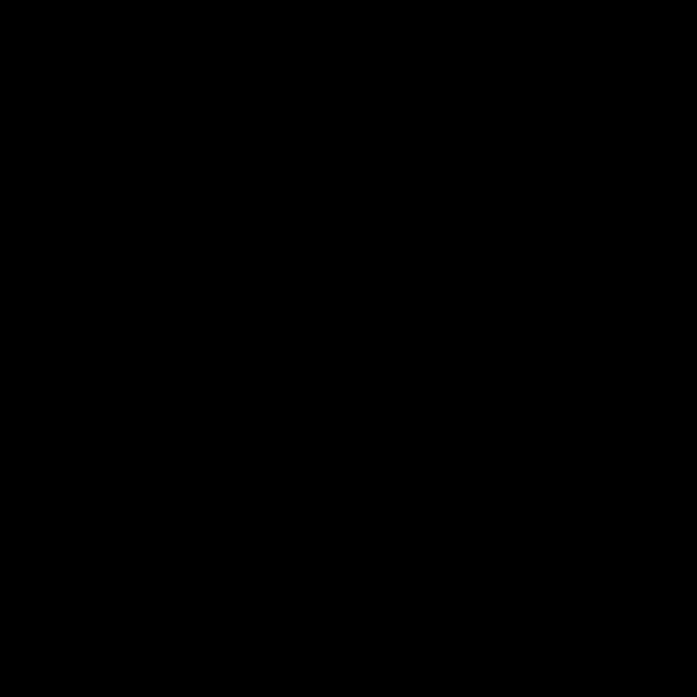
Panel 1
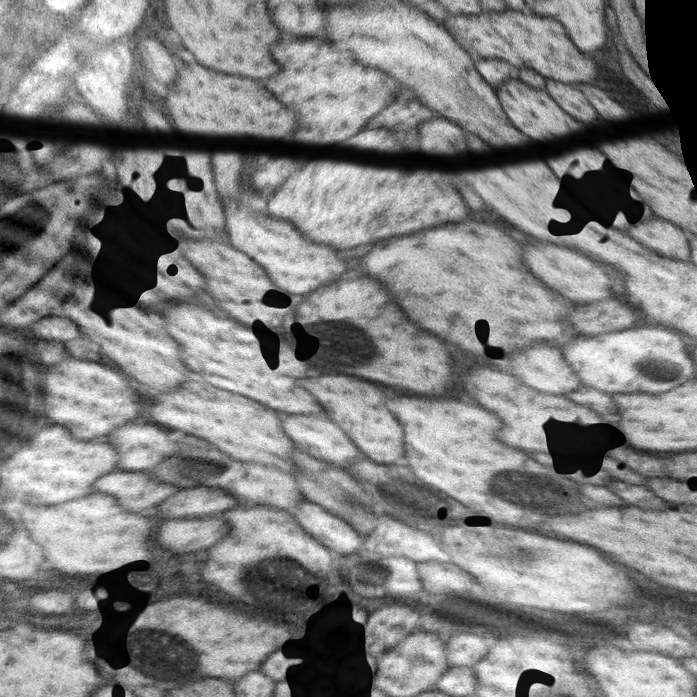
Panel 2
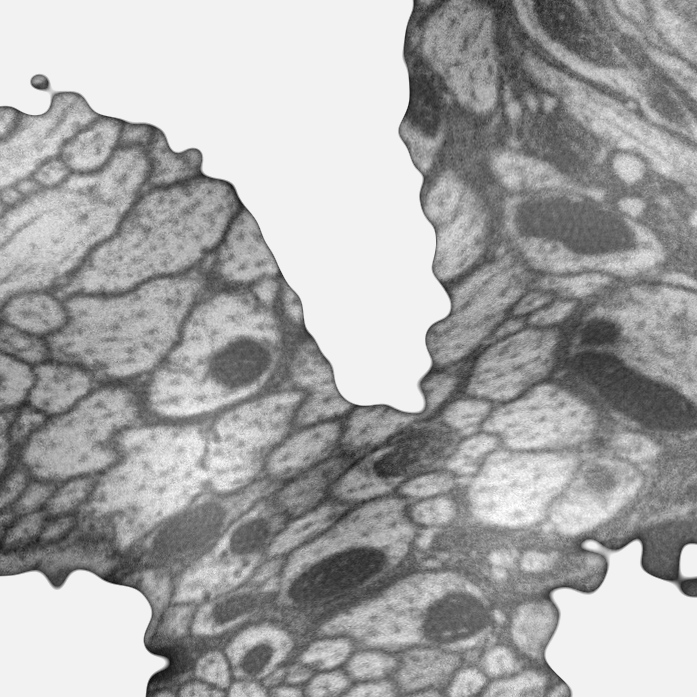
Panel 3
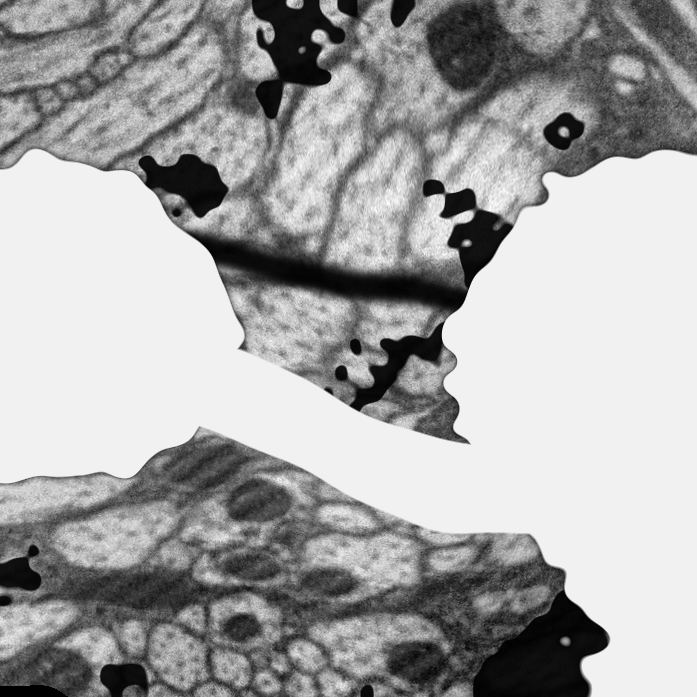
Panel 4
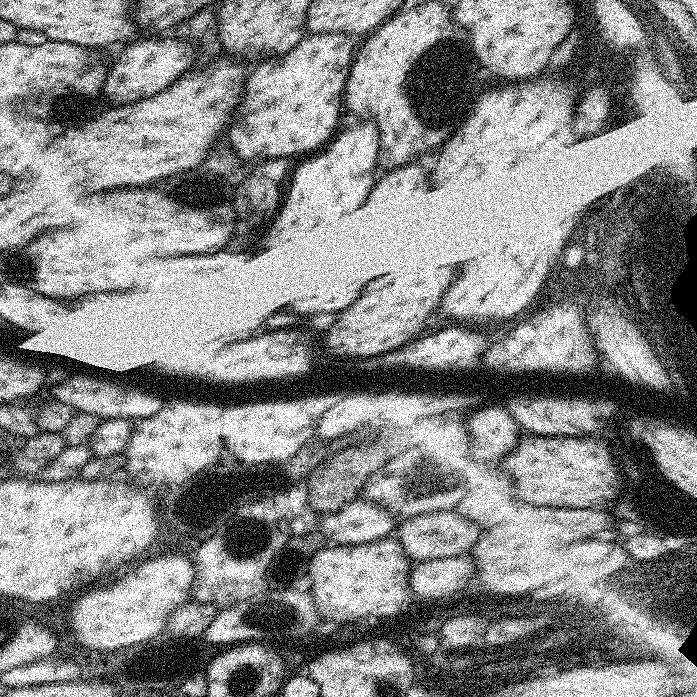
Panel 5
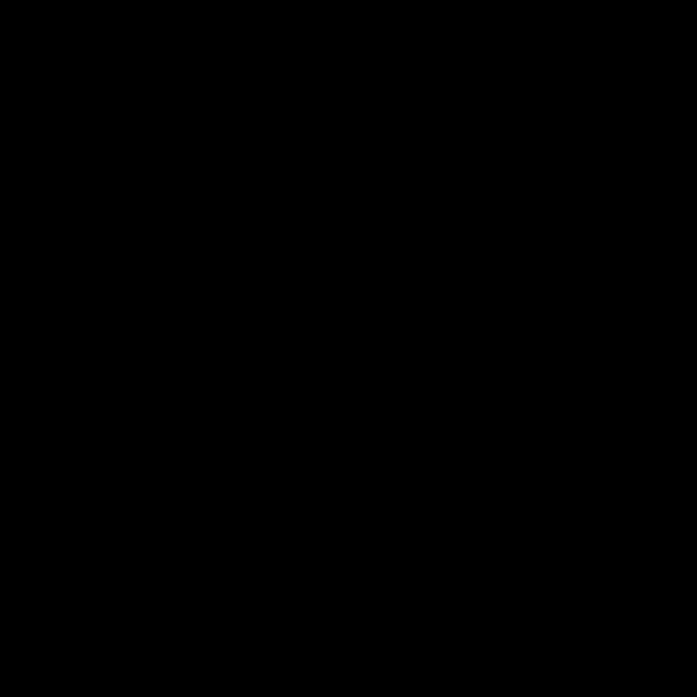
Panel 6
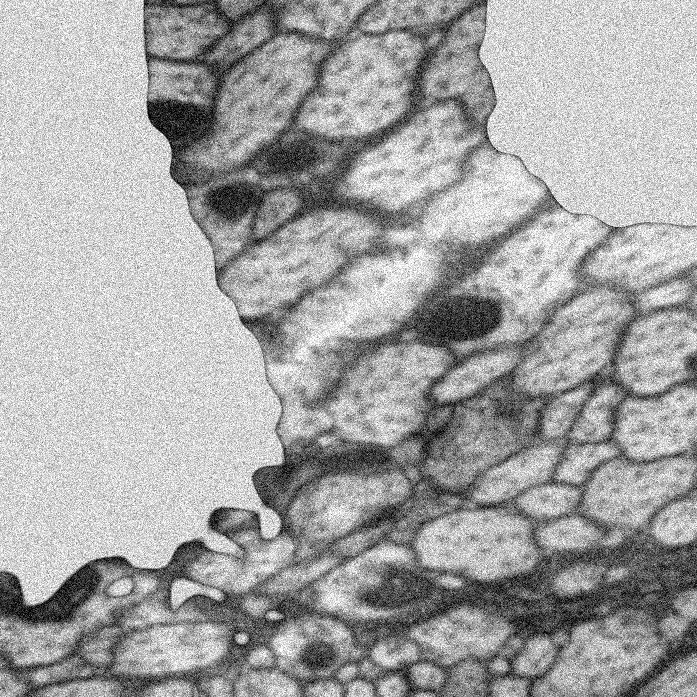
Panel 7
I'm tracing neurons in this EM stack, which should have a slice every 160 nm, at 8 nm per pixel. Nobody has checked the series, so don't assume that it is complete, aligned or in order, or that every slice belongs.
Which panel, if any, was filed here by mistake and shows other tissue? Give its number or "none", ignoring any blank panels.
none

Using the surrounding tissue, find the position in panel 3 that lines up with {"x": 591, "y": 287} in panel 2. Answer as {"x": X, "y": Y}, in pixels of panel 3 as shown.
{"x": 5, "y": 320}

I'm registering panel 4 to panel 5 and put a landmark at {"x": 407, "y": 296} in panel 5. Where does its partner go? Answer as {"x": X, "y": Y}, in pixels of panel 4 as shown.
{"x": 406, "y": 195}

